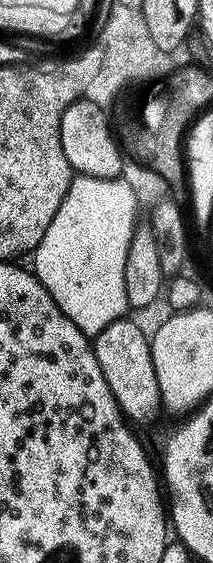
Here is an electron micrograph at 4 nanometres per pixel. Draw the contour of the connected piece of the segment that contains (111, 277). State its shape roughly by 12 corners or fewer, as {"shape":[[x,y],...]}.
{"shape":[[75,177],[32,273],[84,335],[127,313],[138,211],[121,177]]}

